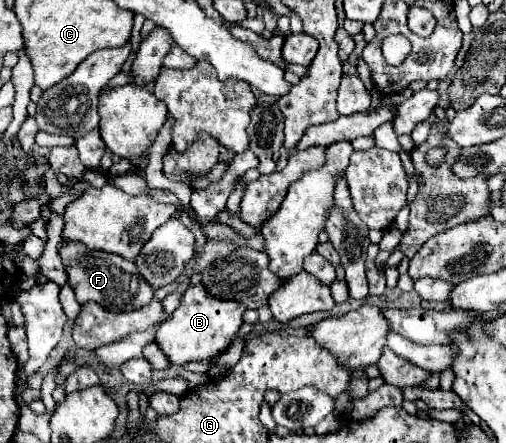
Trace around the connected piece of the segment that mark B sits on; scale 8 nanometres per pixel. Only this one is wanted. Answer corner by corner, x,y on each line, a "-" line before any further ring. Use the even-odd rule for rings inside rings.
196,284
194,288
186,290
180,306
172,312
170,320
166,320
156,330
156,342
176,366
182,366
190,360
210,362
232,344
236,332
244,322
244,310
244,304
236,300
216,300
204,292
202,284

